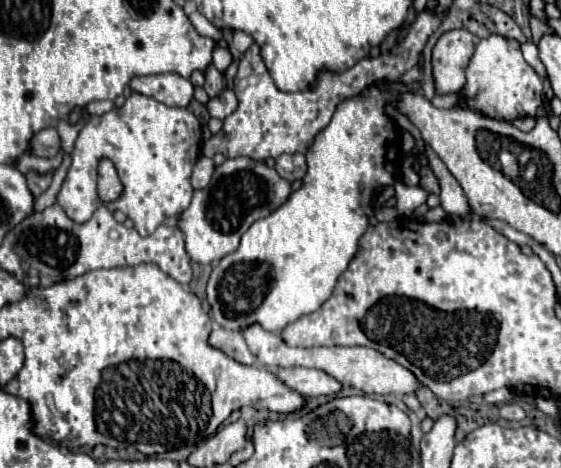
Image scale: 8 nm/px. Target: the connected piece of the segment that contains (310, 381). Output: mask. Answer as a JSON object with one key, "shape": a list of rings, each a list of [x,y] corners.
{"shape":[[[280,368],[278,378],[302,396],[330,396],[342,390],[342,384],[316,368]]]}

